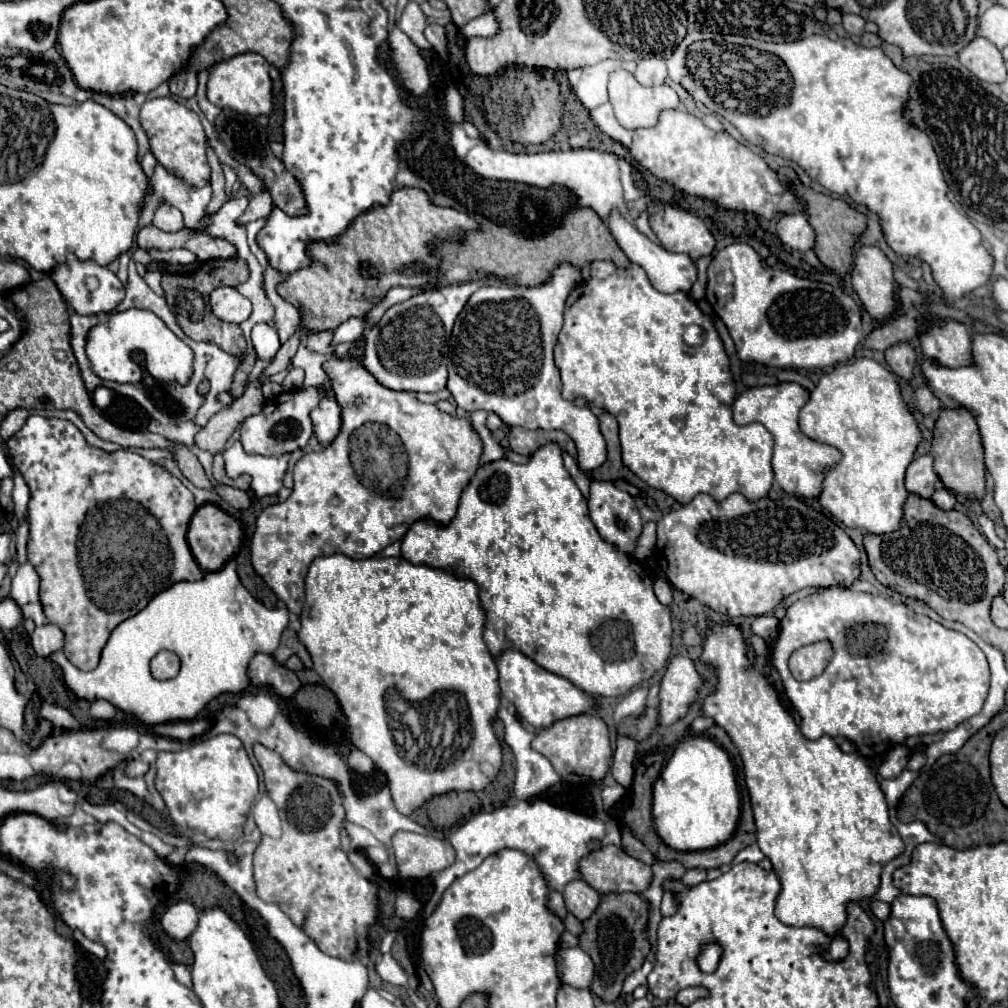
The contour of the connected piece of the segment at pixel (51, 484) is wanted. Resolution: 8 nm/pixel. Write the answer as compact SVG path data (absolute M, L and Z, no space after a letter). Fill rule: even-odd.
M29 416L23 428L7 440L7 448L15 468L25 478L31 490L27 510L29 522L27 560L35 566L41 578L43 612L51 624L63 630L65 634L63 652L67 660L75 664L79 670L93 670L99 664L101 650L105 648L117 624L137 614L141 608L145 608L145 604L151 600L153 594L161 592L173 582L199 580L203 576L203 570L193 560L193 554L185 540L185 532L193 516L193 494L187 486L183 486L183 482L177 476L171 476L169 470L139 456L137 452L117 450L109 454L101 448L89 446L81 430L69 420ZM53 508L58 508L57 514L53 512Z

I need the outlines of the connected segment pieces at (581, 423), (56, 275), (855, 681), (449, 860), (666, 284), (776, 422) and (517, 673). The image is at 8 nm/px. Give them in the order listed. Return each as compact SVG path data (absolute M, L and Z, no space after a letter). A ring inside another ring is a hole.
M559 264L557 268L553 268L553 276L545 282L545 284L539 284L537 288L533 286L483 286L479 288L477 292L471 294L469 302L465 304L465 308L461 310L461 314L457 316L455 320L455 326L453 326L453 334L451 334L451 340L449 340L449 380L447 380L447 390L451 392L451 396L455 398L457 406L463 408L465 412L475 412L475 410L485 410L485 412L495 412L507 426L521 426L521 428L527 428L527 430L563 430L571 436L571 440L575 442L577 446L577 462L581 466L581 470L589 472L589 470L595 470L599 468L603 462L605 462L605 440L599 432L599 422L597 422L597 416L589 410L589 408L579 408L575 406L573 402L569 400L563 400L561 398L561 378L559 378L559 370L553 366L553 346L557 342L557 334L563 326L563 308L565 308L565 298L567 294L575 288L575 284L579 284L583 278L581 278L581 270L573 268L573 264Z
M69 256L69 260L65 260L65 264L59 264L57 268L53 268L53 270L49 272L49 276L51 276L53 282L57 284L59 292L61 292L63 298L65 298L65 302L67 302L77 314L113 312L115 306L117 306L117 304L123 300L123 296L125 296L125 288L123 288L123 284L119 282L119 278L117 278L109 268L99 266L99 264L91 262L91 260L83 262L83 260L77 260L75 256ZM87 276L95 276L95 278L99 280L97 288L89 290L89 288L85 286L85 278L87 278Z
M827 588L823 592L815 592L811 596L805 596L801 600L797 600L795 604L791 604L787 608L787 614L785 618L781 620L781 626L779 626L779 638L777 638L777 644L773 646L771 650L771 664L779 670L781 674L781 680L783 680L783 690L789 698L789 702L793 704L793 708L801 714L801 732L805 738L809 740L817 740L821 736L845 736L849 738L851 742L855 742L857 750L861 756L879 756L883 752L887 752L891 746L897 746L897 744L903 744L907 736L917 736L917 734L933 734L933 732L947 732L947 730L953 730L957 724L969 720L969 716L975 716L977 712L981 712L981 704L985 704L985 696L989 692L989 664L985 660L985 654L977 648L977 644L973 644L965 634L961 632L955 632L955 630L949 630L945 626L941 626L939 622L931 620L929 616L921 616L921 614L915 614L911 608L907 608L905 604L895 604L879 594L869 594L869 592L855 592L855 590L849 590L849 588ZM821 640L827 640L831 642L833 646L833 658L829 660L825 672L809 682L797 682L791 672L789 672L789 656L801 648L801 646L807 646L807 644L815 644L815 642L821 642Z
M397 832L393 852L399 874L405 878L425 878L453 864L455 852L447 840L415 832Z
M617 210L611 212L611 216L609 216L609 230L611 230L613 238L617 240L619 248L625 252L625 256L627 256L631 262L639 264L639 266L645 270L645 274L649 276L651 284L653 284L659 292L691 290L693 282L697 280L697 266L695 266L695 262L693 262L689 256L677 254L677 252L669 252L669 250L665 250L663 246L651 242L651 240L649 240L645 234L641 234L635 226L631 226L627 220L623 220Z
M797 382L749 388L735 400L733 420L739 426L753 424L753 422L763 424L775 442L775 446L773 446L773 472L775 472L777 484L787 494L801 496L801 498L817 498L821 492L821 482L823 482L823 472L825 472L823 466L833 466L835 462L839 462L841 454L839 454L839 450L835 450L831 446L825 446L821 442L807 438L799 430L797 416L807 400L809 400L809 392Z
M507 648L495 658L495 662L497 662L497 670L499 670L501 694L509 702L513 702L517 708L517 714L535 728L545 728L545 726L553 724L555 720L591 712L591 708L593 708L593 698L585 696L567 678L561 678L561 676L541 668L531 658L527 658L523 652Z

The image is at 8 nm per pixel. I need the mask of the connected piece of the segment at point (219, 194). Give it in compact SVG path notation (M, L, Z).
M207 148L207 156L209 156L209 164L211 164L211 186L213 186L213 198L209 204L209 212L215 212L221 208L221 204L225 202L225 180L223 180L223 172L221 172L221 164L215 158L215 152L211 148Z

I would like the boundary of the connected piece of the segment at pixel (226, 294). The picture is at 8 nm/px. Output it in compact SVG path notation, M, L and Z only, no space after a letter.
M221 286L211 292L211 310L219 320L241 324L251 316L251 302L241 296L235 288Z

